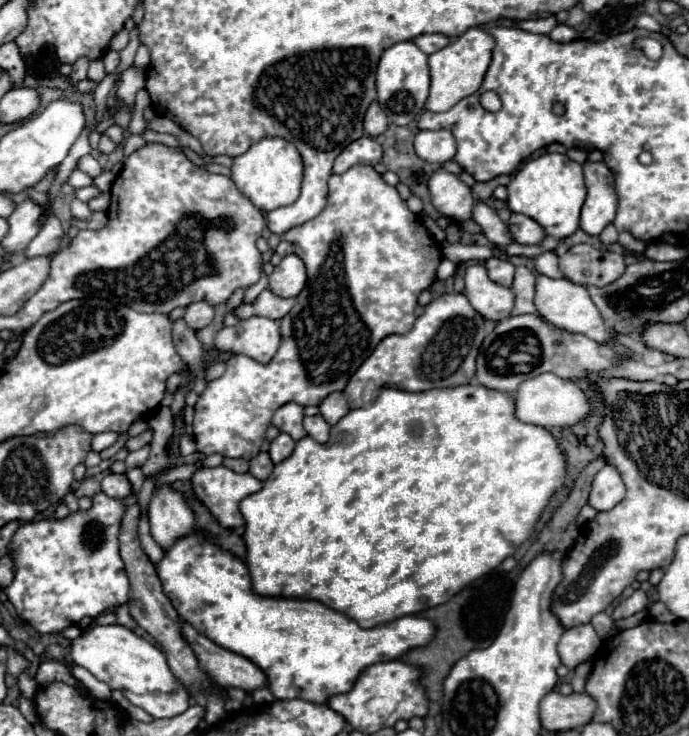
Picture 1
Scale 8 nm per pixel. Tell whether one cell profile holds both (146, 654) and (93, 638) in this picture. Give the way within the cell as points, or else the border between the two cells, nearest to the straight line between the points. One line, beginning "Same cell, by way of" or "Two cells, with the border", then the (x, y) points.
Same cell, by way of (128, 647)

